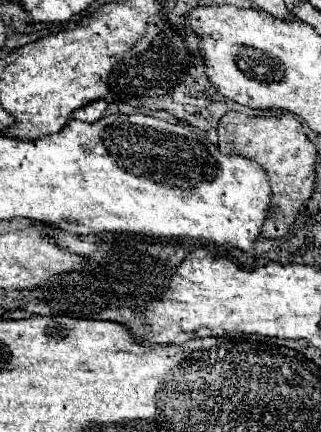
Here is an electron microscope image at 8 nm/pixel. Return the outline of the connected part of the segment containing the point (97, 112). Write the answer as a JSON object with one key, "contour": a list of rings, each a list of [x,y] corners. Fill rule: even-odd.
{"contour":[[[101,98],[101,100],[95,100],[95,102],[91,102],[91,104],[75,110],[75,112],[71,114],[71,118],[83,120],[83,122],[97,122],[97,120],[103,116],[105,108],[107,108],[107,102]]]}

